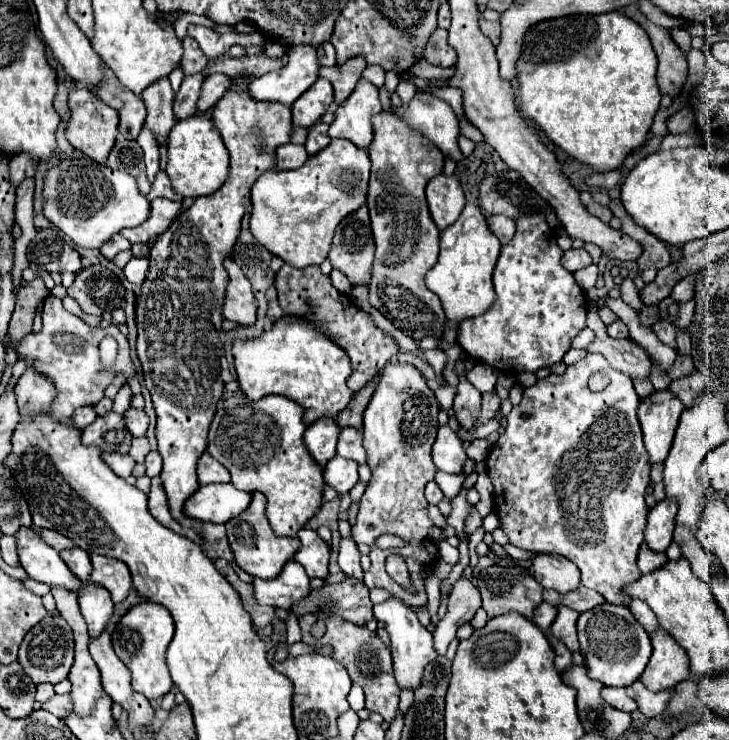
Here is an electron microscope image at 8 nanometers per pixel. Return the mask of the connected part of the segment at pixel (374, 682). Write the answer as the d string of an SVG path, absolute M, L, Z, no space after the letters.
M303 616L299 620L303 642L311 644L311 646L331 646L333 658L345 666L351 682L359 684L363 688L365 698L367 698L367 708L371 712L379 712L387 722L391 722L393 712L397 712L397 704L399 704L399 686L397 686L395 674L393 674L393 658L391 658L389 648L381 642L381 638L377 634L369 632L365 626L355 626L345 620L337 620L337 616L333 620L327 620L325 634L321 638L315 638L311 634L311 628L315 622L317 622L315 616Z

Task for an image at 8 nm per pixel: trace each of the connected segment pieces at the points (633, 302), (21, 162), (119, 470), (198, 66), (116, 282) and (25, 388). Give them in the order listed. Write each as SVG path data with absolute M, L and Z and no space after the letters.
M627 277L625 278L620 286L619 291L621 294L621 299L629 305L631 308L635 310L642 310L644 307L644 304L642 303L640 299L640 293L635 287L633 281Z
M13 156L9 162L9 182L17 188L25 178L35 174L35 162L29 160L29 156Z
M113 452L113 454L103 454L103 458L105 458L105 462L109 464L109 468L117 474L117 476L121 476L121 478L127 478L127 476L131 476L131 472L133 472L133 466L135 466L135 460L129 456L129 454L117 454L117 452Z
M187 36L187 38L183 40L183 58L181 58L181 70L183 70L183 74L203 72L207 62L209 62L209 60L205 60L205 54L203 54L201 48L197 46L197 42Z
M101 264L81 270L75 282L67 288L67 294L77 300L83 312L95 316L121 308L125 300L125 288L121 280Z
M27 364L15 386L15 392L21 414L35 414L39 410L49 410L49 404L55 398L55 384L45 374L39 374L31 364Z

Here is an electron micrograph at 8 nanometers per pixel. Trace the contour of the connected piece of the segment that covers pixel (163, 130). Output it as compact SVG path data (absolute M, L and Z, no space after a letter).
M167 76L159 78L151 86L147 86L141 96L143 96L145 108L147 108L145 128L153 128L153 132L157 132L157 140L161 144L161 142L165 142L167 134L171 132L171 128L175 124L173 90L169 86L169 78Z

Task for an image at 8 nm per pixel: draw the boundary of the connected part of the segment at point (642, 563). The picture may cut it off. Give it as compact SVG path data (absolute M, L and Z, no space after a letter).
M641 544L639 556L637 556L637 566L639 566L641 574L649 574L653 570L659 570L661 566L665 566L665 562L667 562L665 554L657 554L647 544Z

